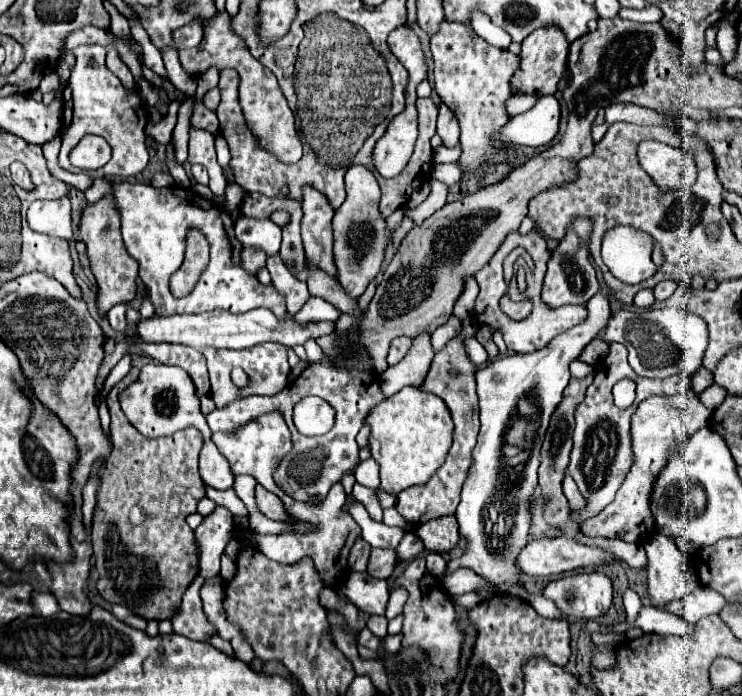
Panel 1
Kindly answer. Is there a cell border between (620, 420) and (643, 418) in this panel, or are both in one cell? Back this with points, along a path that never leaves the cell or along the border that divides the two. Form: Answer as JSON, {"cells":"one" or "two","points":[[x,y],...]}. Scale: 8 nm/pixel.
{"cells":"two","points":[[613,500],[632,466],[633,441],[630,433],[631,418],[636,412],[637,406],[650,395],[678,394],[680,391],[687,391],[691,387]]}

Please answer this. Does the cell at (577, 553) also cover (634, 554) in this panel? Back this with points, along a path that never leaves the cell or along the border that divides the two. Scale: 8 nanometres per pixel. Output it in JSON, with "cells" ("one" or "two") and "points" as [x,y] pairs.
{"cells":"two","points":[[570,535],[575,540],[581,542],[581,544],[585,544],[585,546],[592,546],[593,548],[600,548],[610,552],[615,558]]}

